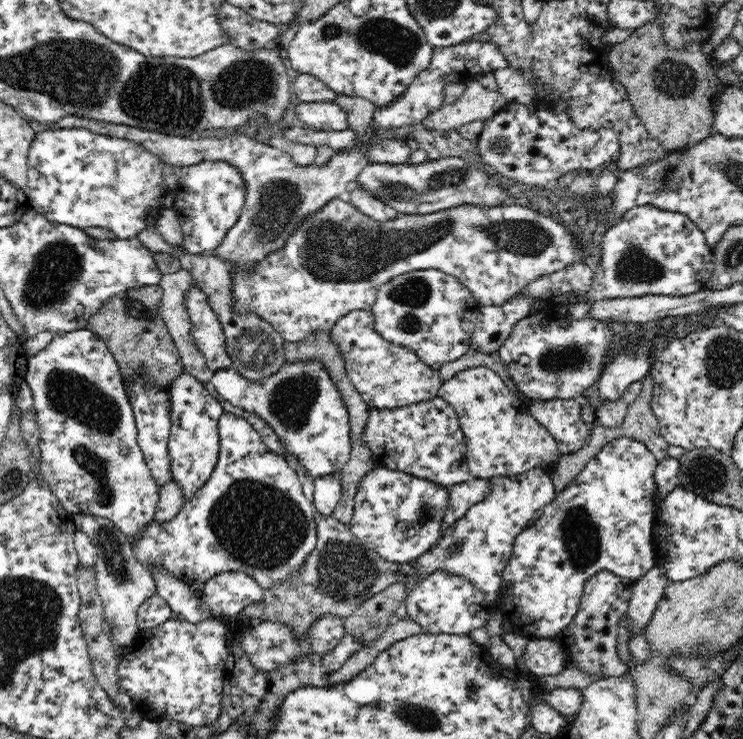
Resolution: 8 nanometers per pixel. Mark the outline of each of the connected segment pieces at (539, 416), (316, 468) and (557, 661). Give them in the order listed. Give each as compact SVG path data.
M582 399L529 401L532 416L556 439L559 451L566 455L586 446L593 425L582 420Z
M320 361L284 363L263 381L240 376L234 368L216 370L210 380L220 397L266 422L280 437L285 452L299 460L311 479L339 473L349 461L348 409L339 388Z
M529 639L522 654L522 666L534 676L554 676L568 664L561 646L553 639Z

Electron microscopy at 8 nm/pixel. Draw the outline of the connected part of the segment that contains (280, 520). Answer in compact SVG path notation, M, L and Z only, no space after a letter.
M224 412L219 418L219 455L214 472L204 486L185 501L174 518L164 522L154 520L140 532L138 540L131 543L132 550L148 569L159 566L189 585L197 580L204 586L220 572L242 572L254 578L263 589L274 588L302 570L317 543L315 505L304 485L296 467L270 450L247 419Z

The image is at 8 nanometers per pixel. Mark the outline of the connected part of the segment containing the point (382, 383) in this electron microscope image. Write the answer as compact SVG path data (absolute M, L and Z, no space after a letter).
M352 310L342 316L330 330L330 339L338 343L344 355L344 367L361 398L371 408L396 409L432 401L438 397L443 381L438 370L424 364L416 353L405 346L396 346L374 331L374 317L368 310Z

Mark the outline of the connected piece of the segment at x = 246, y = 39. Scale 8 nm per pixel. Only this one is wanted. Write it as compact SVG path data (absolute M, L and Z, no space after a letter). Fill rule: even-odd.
M228 1L219 4L217 15L223 32L231 38L230 43L240 50L259 50L278 37L277 24L252 18Z

